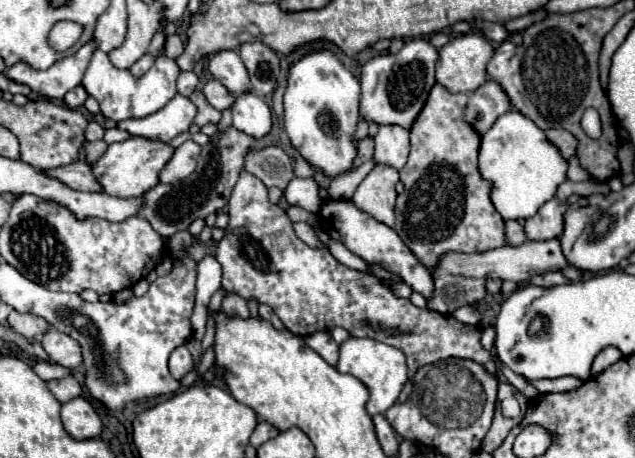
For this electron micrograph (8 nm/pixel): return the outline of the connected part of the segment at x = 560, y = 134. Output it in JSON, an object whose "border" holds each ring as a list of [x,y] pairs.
{"border":[[[557,129],[547,131],[547,139],[549,139],[549,143],[553,143],[559,149],[563,159],[569,159],[575,155],[577,139],[573,139],[573,135],[569,135],[569,131],[557,131]]]}

